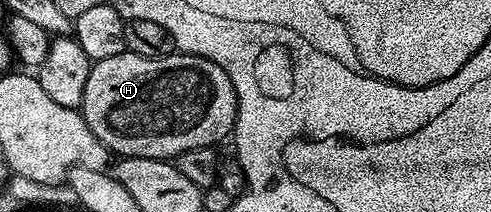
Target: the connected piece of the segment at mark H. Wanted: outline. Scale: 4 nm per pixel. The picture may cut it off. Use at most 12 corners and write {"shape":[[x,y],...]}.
{"shape":[[213,60],[92,62],[81,113],[112,155],[218,147],[239,105]]}

